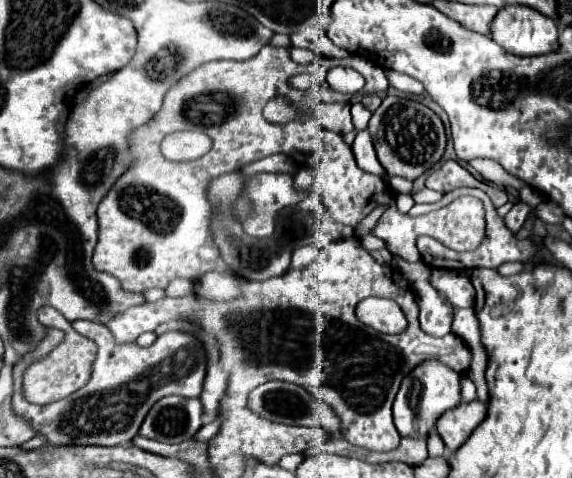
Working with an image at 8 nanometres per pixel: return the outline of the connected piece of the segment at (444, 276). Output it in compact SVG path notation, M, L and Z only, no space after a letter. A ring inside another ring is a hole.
M430 269L430 285L442 293L450 305L454 307L472 307L472 297L476 295L470 283L470 277L456 273L456 271L444 271L444 269Z

